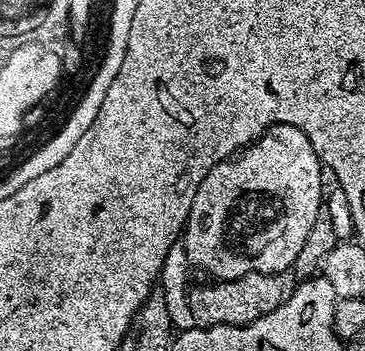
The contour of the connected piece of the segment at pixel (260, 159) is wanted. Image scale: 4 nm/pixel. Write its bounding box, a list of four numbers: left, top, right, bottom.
[181,123,325,283]

